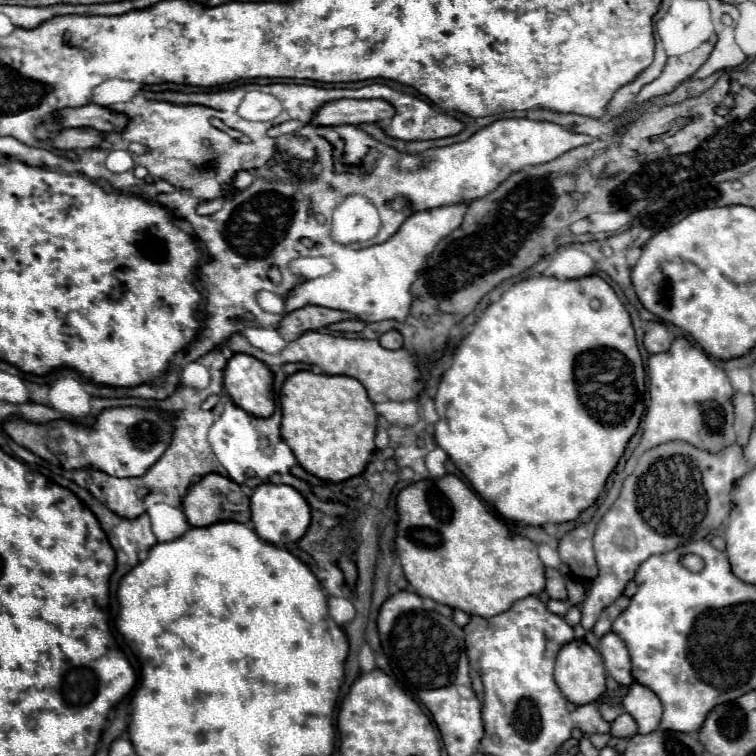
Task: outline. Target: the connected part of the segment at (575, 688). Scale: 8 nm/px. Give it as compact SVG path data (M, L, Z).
M584 640L568 642L558 652L554 680L572 704L588 704L606 692L602 656Z

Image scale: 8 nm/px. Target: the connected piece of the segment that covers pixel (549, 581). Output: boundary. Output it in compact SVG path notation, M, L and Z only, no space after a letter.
M546 568L546 592L550 594L550 598L556 598L556 600L566 600L568 596L564 576L554 568Z

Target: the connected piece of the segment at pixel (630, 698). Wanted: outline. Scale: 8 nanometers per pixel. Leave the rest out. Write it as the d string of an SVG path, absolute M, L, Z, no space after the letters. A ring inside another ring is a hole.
M634 682L628 690L622 706L638 722L640 734L648 734L658 728L660 718L662 718L662 704L660 704L658 696L652 690L648 690L646 686Z

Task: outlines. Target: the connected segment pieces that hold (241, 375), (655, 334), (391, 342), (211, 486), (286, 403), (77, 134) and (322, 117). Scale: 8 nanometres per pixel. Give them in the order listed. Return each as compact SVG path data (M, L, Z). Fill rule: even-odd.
M232 354L224 370L224 388L232 402L258 418L274 412L272 382L270 368L250 354Z
M658 320L652 322L644 336L644 346L646 346L648 354L658 354L658 352L668 350L670 342L672 342L672 334L668 332L668 328Z
M390 330L390 332L382 334L378 342L380 342L380 346L384 346L388 350L398 350L398 348L402 348L402 334L398 330Z
M206 474L192 484L182 498L182 510L190 518L190 526L210 526L218 520L248 522L250 518L248 496L236 482L220 474ZM228 500L242 502L230 504Z
M298 370L284 380L282 402L282 438L310 474L342 482L360 474L374 452L376 412L364 386L350 376L328 376L310 370Z
M68 128L60 130L50 138L50 144L58 150L86 150L86 148L96 148L102 142L100 132L92 128Z
M334 100L324 104L314 124L338 126L338 124L364 124L364 122L384 122L396 114L394 106L386 100Z

